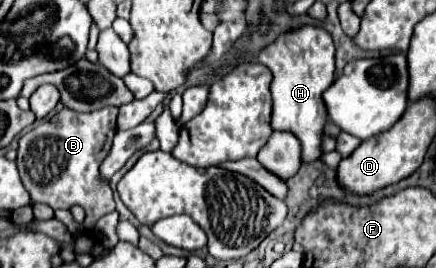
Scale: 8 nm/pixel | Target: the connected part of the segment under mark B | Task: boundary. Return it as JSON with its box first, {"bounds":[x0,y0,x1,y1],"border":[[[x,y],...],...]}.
{"bounds":[17,107,117,229],"border":[[[105,107],[99,111],[91,111],[91,113],[77,113],[77,111],[61,109],[59,113],[55,113],[53,119],[41,123],[33,131],[25,133],[19,139],[17,169],[19,169],[19,175],[21,175],[25,189],[31,195],[31,201],[33,203],[45,203],[53,209],[67,209],[67,211],[73,205],[81,205],[87,211],[87,219],[83,223],[85,229],[95,227],[95,221],[99,217],[103,217],[105,213],[111,213],[115,209],[115,201],[113,201],[109,185],[105,181],[101,181],[101,177],[99,177],[99,165],[103,163],[105,155],[109,153],[111,139],[117,133],[115,121],[117,121],[117,107]]]}

